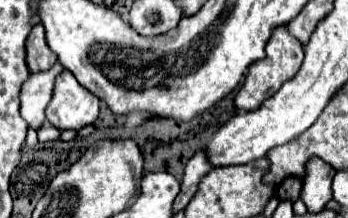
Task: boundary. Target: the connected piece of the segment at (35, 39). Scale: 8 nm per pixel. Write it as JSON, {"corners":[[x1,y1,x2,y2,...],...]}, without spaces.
{"corners":[[41,24,33,26,33,30,31,30,31,34,25,42,25,50,27,50,27,68,29,68,29,72,49,70,57,62,57,56,47,48,45,32,43,32]]}

